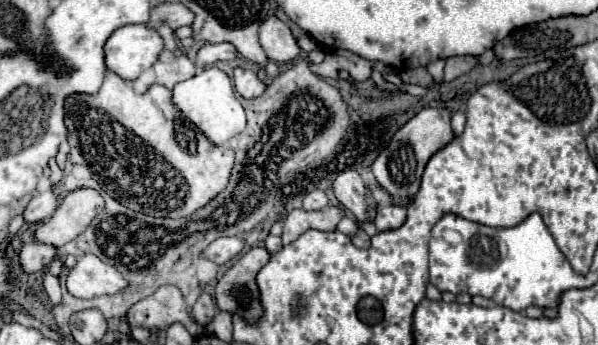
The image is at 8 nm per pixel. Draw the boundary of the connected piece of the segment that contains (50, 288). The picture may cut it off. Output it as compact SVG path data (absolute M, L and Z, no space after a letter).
M47 272L42 276L41 281L45 291L48 294L51 304L59 304L62 299L62 292L58 278Z

